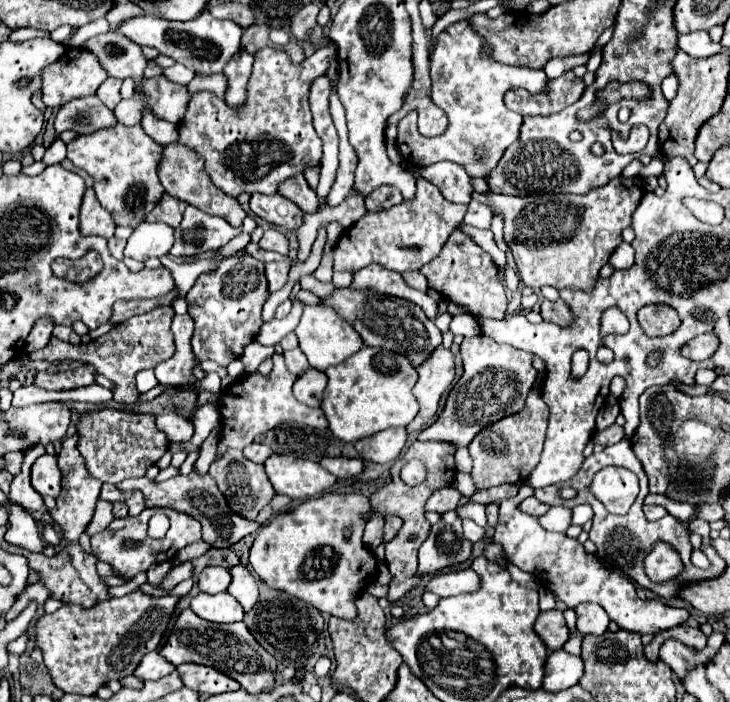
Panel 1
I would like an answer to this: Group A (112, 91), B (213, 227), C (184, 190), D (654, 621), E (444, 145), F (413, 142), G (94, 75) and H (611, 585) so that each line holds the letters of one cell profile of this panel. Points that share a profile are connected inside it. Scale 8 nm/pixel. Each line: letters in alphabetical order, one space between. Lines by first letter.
A
B
C
D H
E F
G

